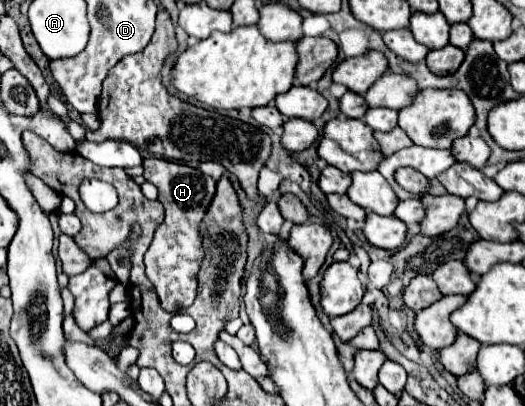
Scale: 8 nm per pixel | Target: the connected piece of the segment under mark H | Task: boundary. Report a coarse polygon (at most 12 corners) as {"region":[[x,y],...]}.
{"region":[[161,157],[143,161],[165,221],[145,253],[161,307],[195,301],[199,225],[215,181]]}

